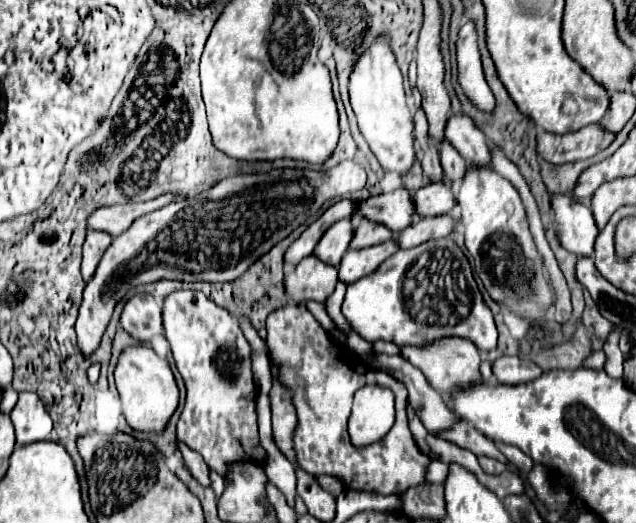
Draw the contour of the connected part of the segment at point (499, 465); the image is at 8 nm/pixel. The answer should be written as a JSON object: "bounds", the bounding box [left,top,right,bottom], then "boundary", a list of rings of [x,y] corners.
{"bounds":[479,456,507,474],"boundary":[[[479,456],[479,464],[481,468],[487,472],[487,474],[501,474],[507,470],[507,466],[499,460],[493,460],[493,458],[487,458],[487,456]]]}

